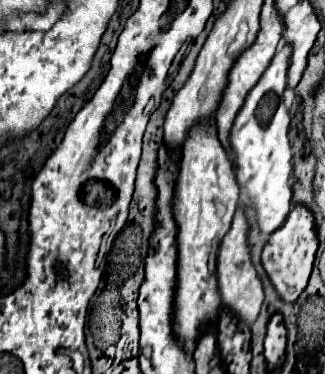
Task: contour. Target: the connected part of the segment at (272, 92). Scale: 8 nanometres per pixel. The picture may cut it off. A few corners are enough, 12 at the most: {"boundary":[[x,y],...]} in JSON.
{"boundary":[[290,47],[246,95],[228,155],[260,235],[288,217]]}

